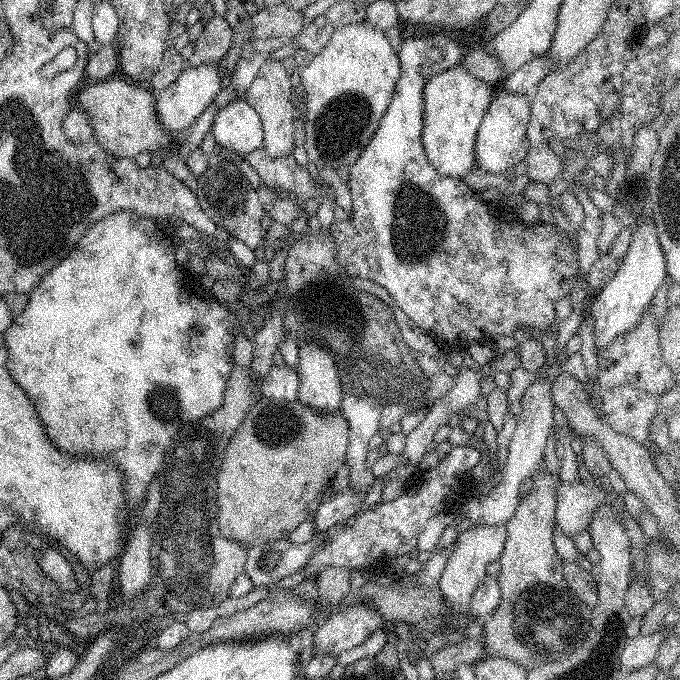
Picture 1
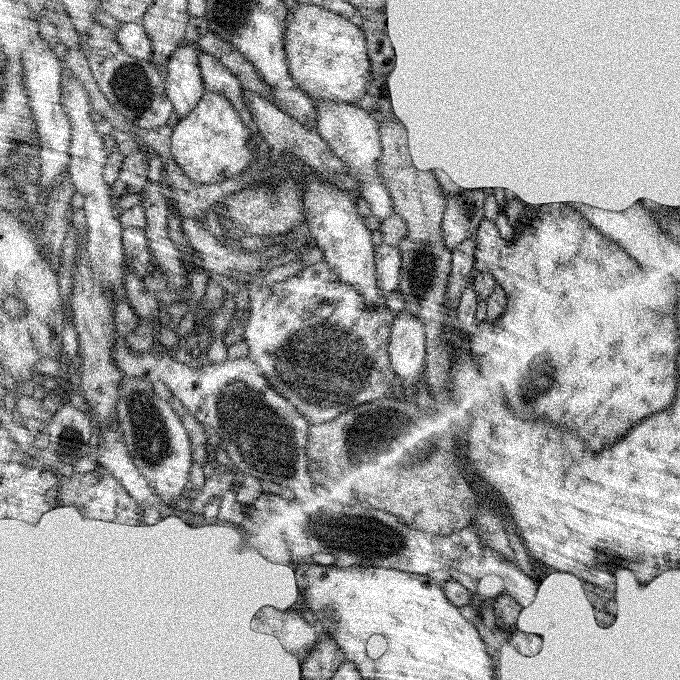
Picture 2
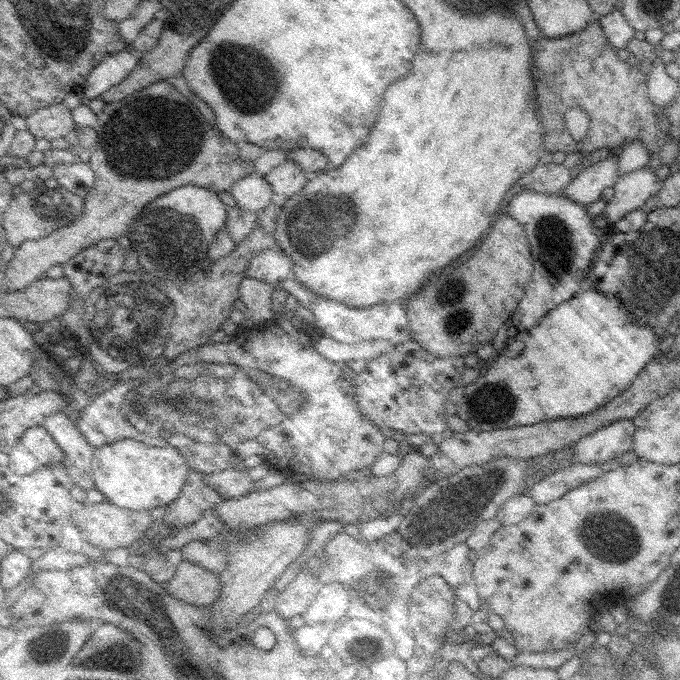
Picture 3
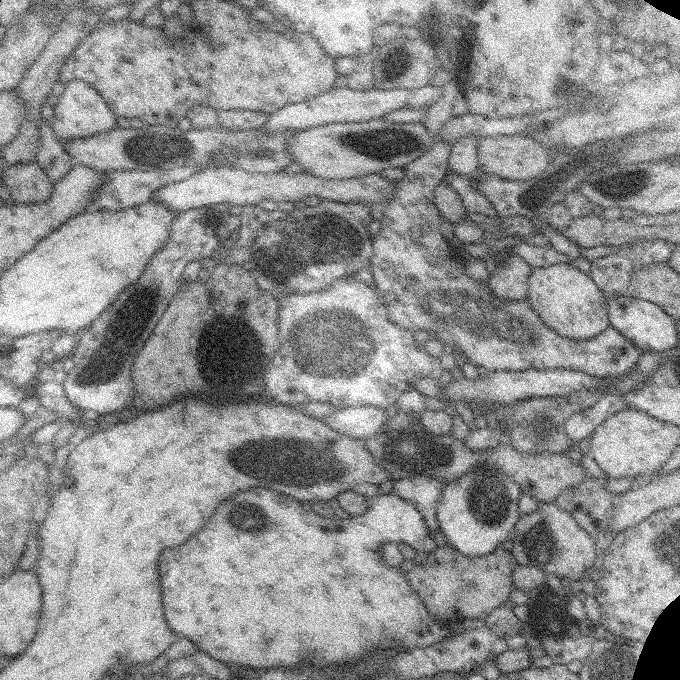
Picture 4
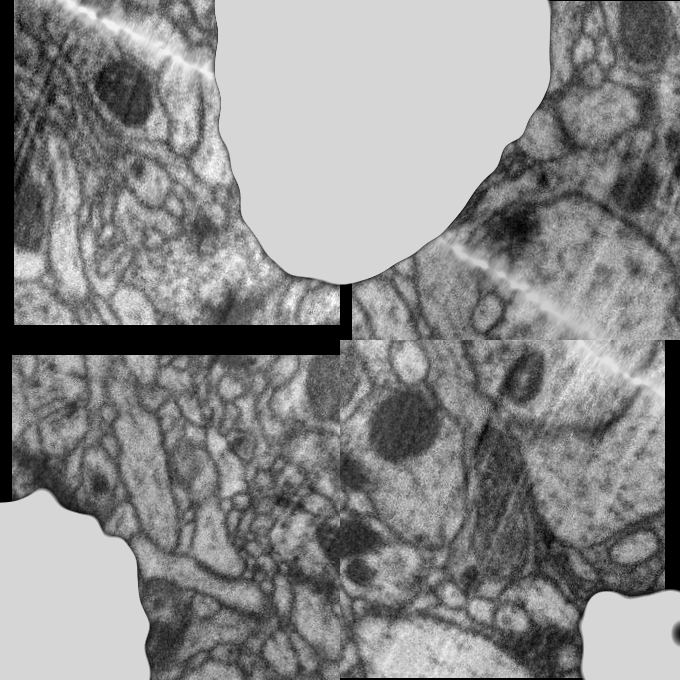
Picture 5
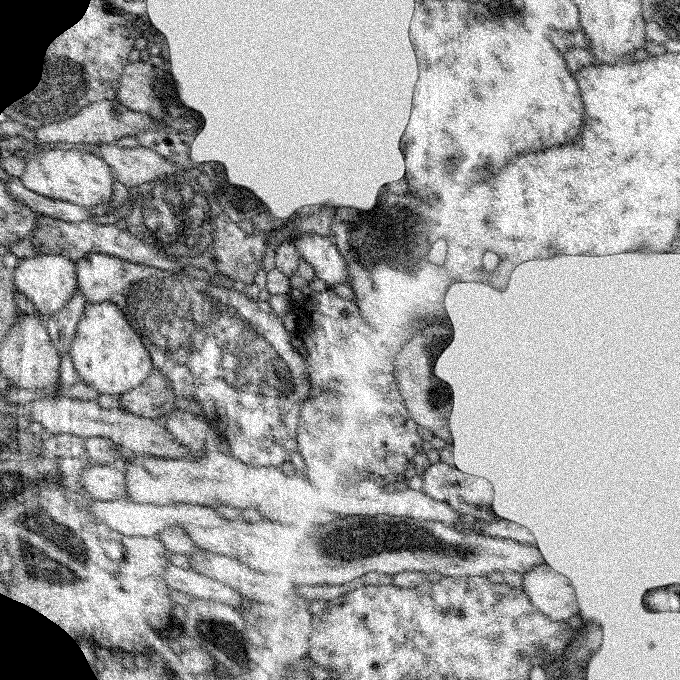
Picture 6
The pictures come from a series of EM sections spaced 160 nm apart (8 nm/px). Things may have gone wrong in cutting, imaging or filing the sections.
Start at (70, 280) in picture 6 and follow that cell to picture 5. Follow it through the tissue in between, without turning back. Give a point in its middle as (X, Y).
(182, 92)

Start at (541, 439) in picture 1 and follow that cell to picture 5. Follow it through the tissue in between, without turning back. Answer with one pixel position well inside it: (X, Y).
(138, 314)

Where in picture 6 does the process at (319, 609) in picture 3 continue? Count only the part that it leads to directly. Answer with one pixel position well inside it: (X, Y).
(348, 547)

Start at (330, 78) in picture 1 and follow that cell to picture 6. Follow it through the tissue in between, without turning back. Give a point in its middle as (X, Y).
(67, 173)

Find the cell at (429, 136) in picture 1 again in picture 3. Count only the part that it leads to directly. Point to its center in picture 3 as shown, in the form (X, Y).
(137, 475)

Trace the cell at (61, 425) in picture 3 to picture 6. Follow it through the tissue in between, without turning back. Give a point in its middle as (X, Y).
(63, 325)

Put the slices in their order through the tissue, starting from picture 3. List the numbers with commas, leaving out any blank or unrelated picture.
3, 6, 4, 2, 5, 1

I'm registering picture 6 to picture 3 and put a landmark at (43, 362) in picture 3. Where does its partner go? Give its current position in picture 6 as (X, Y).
(88, 200)

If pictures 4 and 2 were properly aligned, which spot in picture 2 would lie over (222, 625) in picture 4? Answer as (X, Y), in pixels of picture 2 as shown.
(662, 347)

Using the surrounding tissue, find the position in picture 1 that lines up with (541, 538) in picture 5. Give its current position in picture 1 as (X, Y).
(144, 552)

